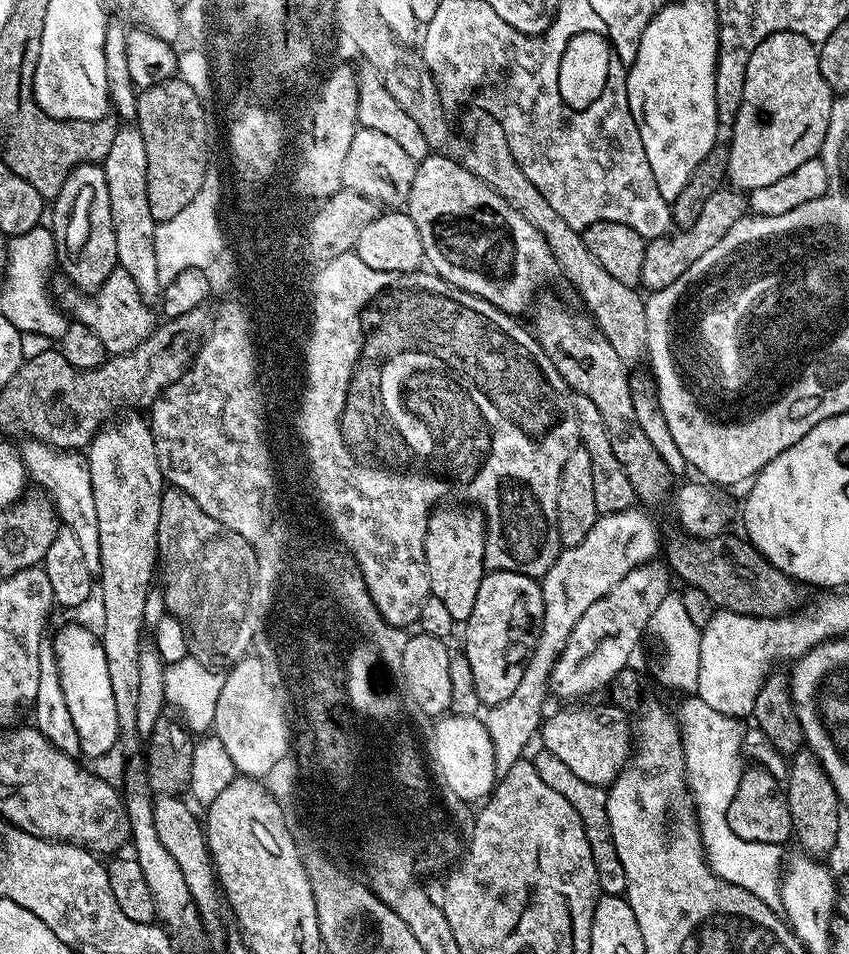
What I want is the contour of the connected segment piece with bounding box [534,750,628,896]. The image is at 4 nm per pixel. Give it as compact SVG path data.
M543 750L537 752L534 763L542 782L546 782L550 790L558 790L558 794L562 794L562 798L566 798L566 802L570 802L570 806L578 810L578 818L582 818L586 842L590 842L594 866L598 870L601 893L606 896L624 896L628 891L626 870L622 868L622 862L618 862L618 850L614 850L614 838L610 834L610 818L606 814L607 791L601 785L578 778L578 774L574 774L574 770L570 770L570 766L566 766L566 762L562 762L562 758L558 758L557 755Z

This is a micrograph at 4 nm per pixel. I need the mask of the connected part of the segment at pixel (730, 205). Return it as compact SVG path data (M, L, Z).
M722 186L710 198L706 198L706 206L702 206L702 214L694 218L694 222L688 228L669 232L658 239L649 241L645 245L642 262L641 285L647 287L647 291L653 292L670 286L679 276L686 274L710 246L718 246L722 238L733 228L739 220L746 216L746 196L743 191L733 190L731 187Z

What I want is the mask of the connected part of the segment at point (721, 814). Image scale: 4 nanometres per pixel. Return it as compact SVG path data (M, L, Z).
M695 694L685 695L681 700L684 701L680 709L675 709L674 715L680 726L688 786L696 805L696 820L700 823L700 837L708 865L714 875L721 876L726 882L734 882L734 886L742 886L742 890L750 890L750 894L762 898L766 906L779 909L782 865L786 860L780 853L783 852L781 845L746 842L728 825L730 802L734 802L734 790L738 790L738 782L746 767L742 755L745 721L738 716L718 714Z

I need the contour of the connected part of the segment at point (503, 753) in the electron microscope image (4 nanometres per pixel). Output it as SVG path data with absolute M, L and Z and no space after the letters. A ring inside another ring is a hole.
M633 506L626 511L616 511L614 514L602 514L596 520L593 529L578 546L561 549L559 558L551 564L550 570L541 577L541 588L543 590L543 622L540 625L540 632L536 637L535 648L532 655L528 657L528 664L522 674L522 682L518 682L518 690L506 698L506 702L491 705L487 709L488 716L483 717L486 730L489 731L490 738L493 740L494 762L496 763L497 773L503 774L514 766L525 755L524 747L540 731L542 715L540 711L544 708L544 695L548 696L549 680L551 670L554 667L556 659L559 658L565 644L573 633L573 628L578 624L579 618L582 618L586 610L598 600L610 592L630 572L638 565L651 563L660 548L660 534L653 518L643 507Z

